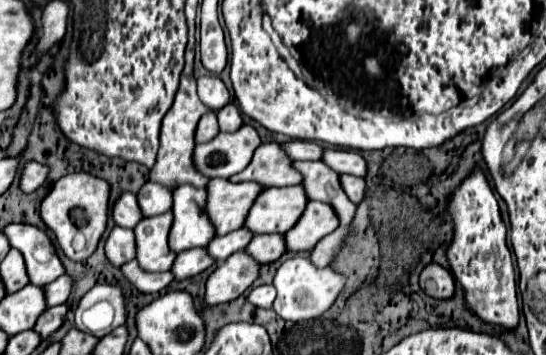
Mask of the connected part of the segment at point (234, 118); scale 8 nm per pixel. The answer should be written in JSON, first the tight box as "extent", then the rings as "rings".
{"extent":[218,103,244,131],"rings":[[[230,103],[218,111],[218,123],[220,123],[220,131],[236,131],[242,127],[244,121],[240,109]]]}

